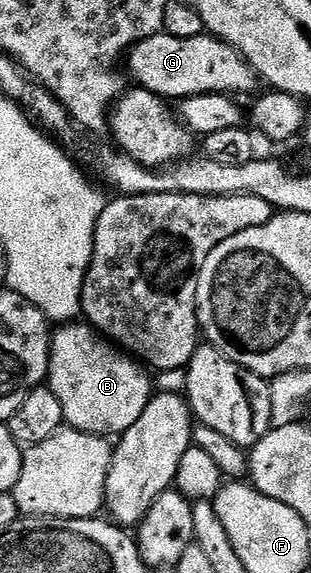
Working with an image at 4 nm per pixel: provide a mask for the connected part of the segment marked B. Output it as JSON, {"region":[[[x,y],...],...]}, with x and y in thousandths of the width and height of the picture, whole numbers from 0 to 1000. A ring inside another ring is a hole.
{"region":[[[212,562],[190,572],[161,595],[154,675],[206,709],[209,738],[302,761],[389,763],[476,709],[489,689],[479,660],[402,613],[347,597],[286,564]]]}

